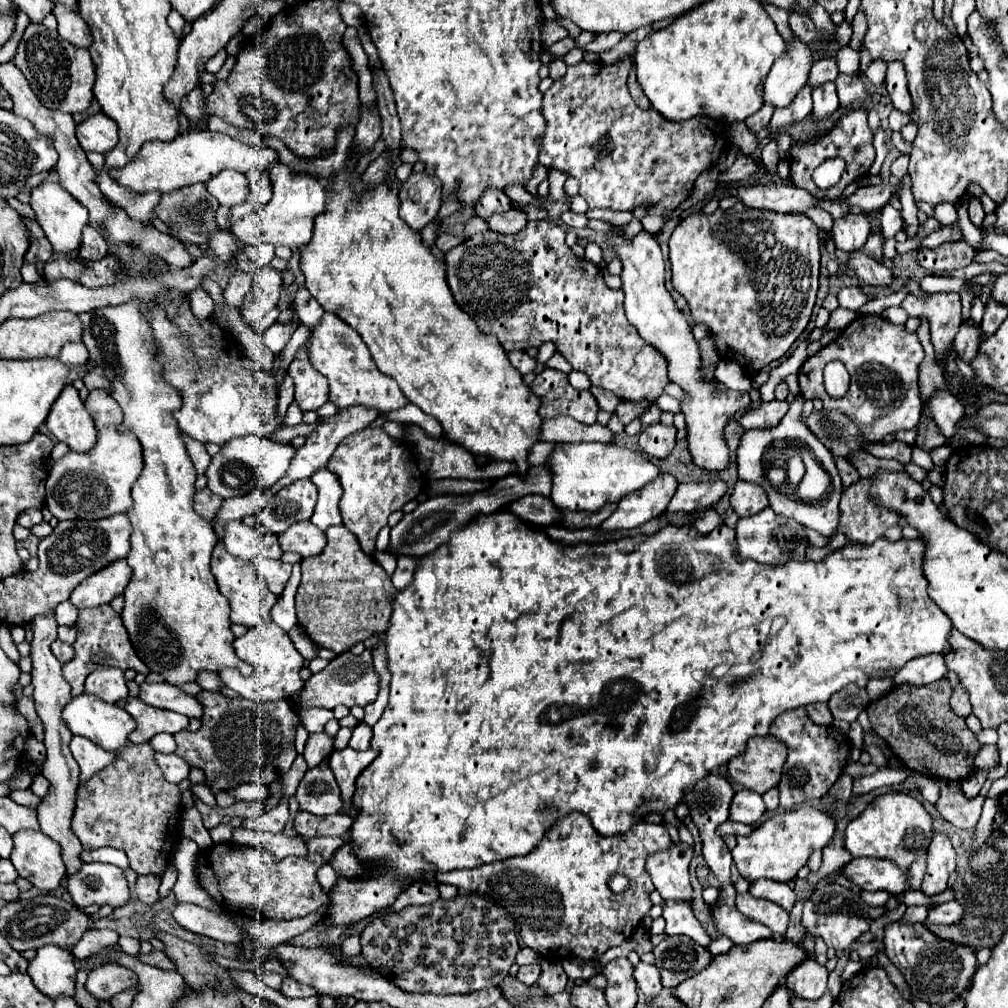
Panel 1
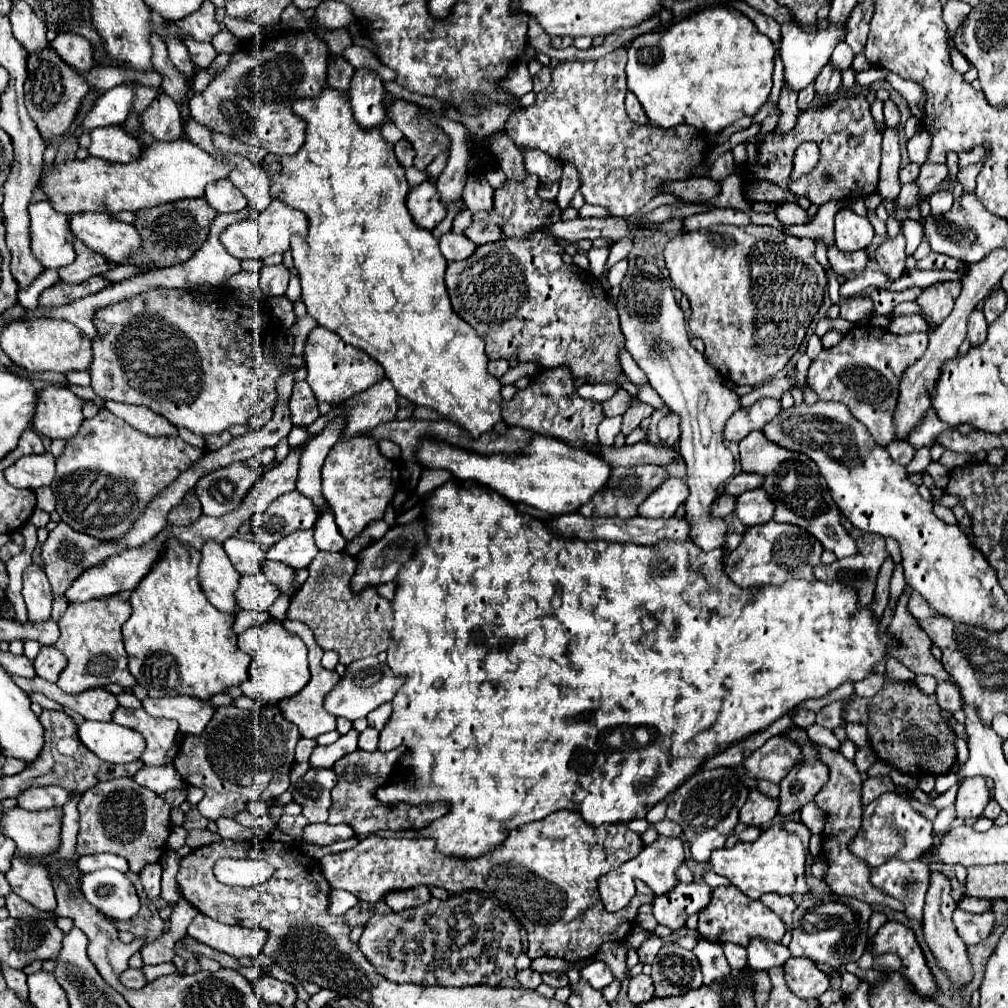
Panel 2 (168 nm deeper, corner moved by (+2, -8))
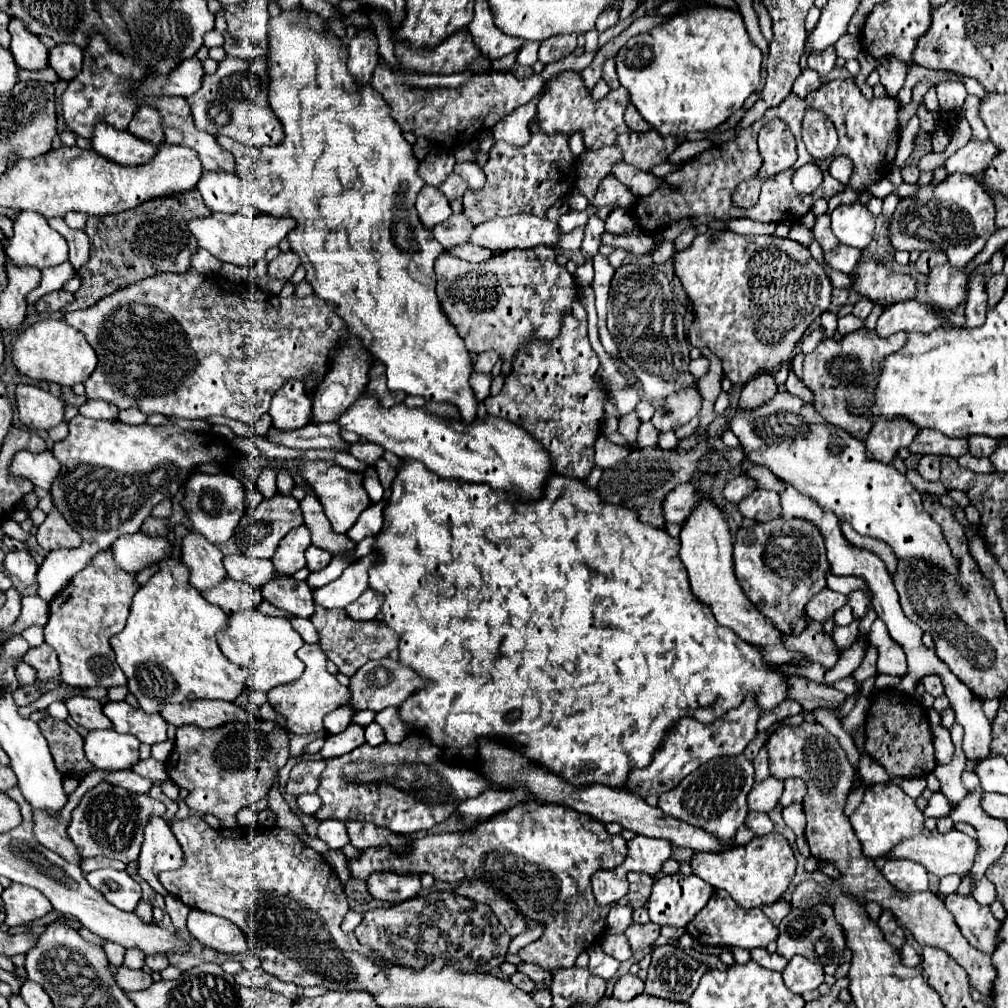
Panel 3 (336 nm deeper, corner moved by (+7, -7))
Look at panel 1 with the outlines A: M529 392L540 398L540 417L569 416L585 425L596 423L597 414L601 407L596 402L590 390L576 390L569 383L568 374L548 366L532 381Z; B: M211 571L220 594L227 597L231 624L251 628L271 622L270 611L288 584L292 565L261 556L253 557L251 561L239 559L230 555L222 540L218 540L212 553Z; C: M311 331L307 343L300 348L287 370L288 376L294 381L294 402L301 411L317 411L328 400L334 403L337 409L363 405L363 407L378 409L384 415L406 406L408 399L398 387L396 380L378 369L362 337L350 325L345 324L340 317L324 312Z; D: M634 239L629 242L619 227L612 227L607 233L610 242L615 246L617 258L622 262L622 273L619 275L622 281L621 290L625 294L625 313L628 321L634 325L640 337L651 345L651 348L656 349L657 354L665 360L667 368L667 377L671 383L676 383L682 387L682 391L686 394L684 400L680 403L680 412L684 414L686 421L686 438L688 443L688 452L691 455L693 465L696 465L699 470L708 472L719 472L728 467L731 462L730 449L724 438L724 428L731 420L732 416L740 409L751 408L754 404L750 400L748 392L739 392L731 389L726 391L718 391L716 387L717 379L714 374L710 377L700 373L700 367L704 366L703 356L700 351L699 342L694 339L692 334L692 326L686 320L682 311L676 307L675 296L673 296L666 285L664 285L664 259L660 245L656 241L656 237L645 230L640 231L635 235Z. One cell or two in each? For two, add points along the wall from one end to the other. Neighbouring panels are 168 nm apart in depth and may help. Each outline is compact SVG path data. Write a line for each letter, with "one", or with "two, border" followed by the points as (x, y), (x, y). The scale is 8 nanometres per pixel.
A: one
B: two, border (251, 561), (256, 575), (264, 586), (277, 598)
C: two, border (306, 343), (306, 353), (309, 362), (327, 381), (329, 399)
D: one

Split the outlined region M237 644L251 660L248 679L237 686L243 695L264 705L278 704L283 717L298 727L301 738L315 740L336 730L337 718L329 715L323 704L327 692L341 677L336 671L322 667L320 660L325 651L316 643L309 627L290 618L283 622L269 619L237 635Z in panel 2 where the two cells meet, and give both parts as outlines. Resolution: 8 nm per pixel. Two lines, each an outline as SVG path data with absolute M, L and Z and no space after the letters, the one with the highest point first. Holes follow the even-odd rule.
M290 618L284 620L282 625L288 632L293 632L293 635L300 637L302 642L306 644L311 679L310 682L308 682L308 685L306 685L306 688L302 689L301 693L298 693L298 695L295 695L294 697L286 698L286 700L280 701L277 704L283 713L283 717L286 717L287 721L292 721L294 725L298 727L301 738L315 740L317 737L322 736L325 733L336 730L337 718L334 717L334 715L329 715L326 710L324 710L323 704L327 692L330 692L330 690L334 688L334 685L338 683L338 680L341 679L341 677L336 671L329 671L322 667L320 660L325 651L323 651L318 643L316 643L316 640L314 640L314 634L312 634L309 627L304 623L301 623L301 621L290 620Z
M269 619L248 628L241 635L237 635L237 644L251 660L248 679L241 681L237 686L243 695L264 705L275 705L298 695L310 682L307 646L300 637L288 632L282 622Z

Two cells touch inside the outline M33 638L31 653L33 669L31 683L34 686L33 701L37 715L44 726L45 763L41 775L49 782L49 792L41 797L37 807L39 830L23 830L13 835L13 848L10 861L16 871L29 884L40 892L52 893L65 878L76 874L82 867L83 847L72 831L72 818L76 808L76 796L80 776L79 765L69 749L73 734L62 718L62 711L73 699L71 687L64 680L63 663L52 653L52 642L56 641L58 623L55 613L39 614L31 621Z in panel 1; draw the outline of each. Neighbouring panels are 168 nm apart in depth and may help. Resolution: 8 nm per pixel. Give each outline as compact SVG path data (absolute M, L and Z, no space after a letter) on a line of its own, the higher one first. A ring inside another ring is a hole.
M55 613L39 614L31 621L31 627L34 633L29 656L33 662L31 671L31 683L34 686L33 701L37 715L40 716L44 726L45 763L41 769L41 775L49 782L49 792L45 797L41 797L37 807L37 819L40 832L59 844L62 862L66 869L65 878L68 878L76 874L83 864L81 858L83 847L71 827L74 808L76 808L80 769L69 749L73 734L62 718L62 711L73 699L73 696L70 684L64 680L63 663L54 657L51 650L52 642L56 641L59 627Z
M23 830L13 835L10 861L16 871L40 892L52 893L65 880L59 844L40 830Z

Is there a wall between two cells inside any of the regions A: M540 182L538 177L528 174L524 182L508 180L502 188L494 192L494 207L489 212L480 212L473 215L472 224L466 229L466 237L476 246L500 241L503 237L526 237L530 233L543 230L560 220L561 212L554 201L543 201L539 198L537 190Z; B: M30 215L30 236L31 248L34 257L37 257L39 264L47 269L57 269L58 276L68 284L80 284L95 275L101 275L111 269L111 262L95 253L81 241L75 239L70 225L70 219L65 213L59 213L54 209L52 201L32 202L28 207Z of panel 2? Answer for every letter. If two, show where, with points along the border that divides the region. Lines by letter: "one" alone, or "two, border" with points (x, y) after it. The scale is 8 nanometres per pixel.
A: two, border (473, 220), (494, 223), (501, 229), (504, 235)
B: two, border (73, 237), (75, 258), (72, 262), (58, 270)

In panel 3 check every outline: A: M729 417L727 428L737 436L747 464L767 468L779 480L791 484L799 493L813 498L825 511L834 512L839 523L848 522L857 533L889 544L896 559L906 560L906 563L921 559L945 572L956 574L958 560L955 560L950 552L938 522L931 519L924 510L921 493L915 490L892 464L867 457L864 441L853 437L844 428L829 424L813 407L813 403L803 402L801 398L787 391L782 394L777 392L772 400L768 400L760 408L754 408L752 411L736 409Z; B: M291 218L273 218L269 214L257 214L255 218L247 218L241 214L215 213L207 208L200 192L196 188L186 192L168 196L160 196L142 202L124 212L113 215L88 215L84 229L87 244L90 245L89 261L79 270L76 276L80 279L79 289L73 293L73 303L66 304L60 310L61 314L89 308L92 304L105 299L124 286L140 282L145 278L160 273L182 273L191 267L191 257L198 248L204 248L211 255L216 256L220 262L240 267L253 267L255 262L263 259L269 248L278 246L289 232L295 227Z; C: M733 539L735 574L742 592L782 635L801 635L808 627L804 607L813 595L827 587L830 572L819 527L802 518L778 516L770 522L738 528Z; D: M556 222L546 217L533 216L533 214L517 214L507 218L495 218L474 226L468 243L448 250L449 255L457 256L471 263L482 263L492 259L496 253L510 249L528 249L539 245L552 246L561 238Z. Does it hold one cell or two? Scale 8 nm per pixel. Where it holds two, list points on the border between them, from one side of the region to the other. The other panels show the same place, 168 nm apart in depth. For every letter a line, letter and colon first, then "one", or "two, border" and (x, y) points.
A: one
B: two, border (212, 212), (204, 217), (194, 217), (187, 224), (198, 247)
C: one
D: two, border (468, 243), (488, 247), (496, 252)

